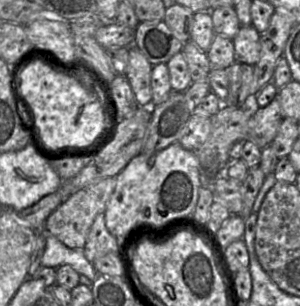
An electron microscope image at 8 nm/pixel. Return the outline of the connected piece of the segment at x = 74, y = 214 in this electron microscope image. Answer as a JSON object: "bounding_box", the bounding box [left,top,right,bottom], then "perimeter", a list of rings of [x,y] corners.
{"bounding_box":[43,177,115,249],"perimeter":[[[109,177],[75,191],[48,216],[43,230],[47,235],[57,238],[70,249],[83,249],[95,217],[104,213],[115,186],[115,177]]]}

